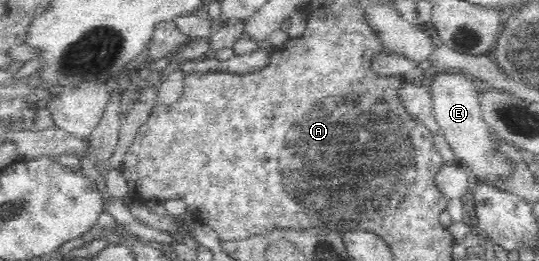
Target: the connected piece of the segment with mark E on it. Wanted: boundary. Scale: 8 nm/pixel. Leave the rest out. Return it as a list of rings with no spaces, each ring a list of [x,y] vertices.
[[[440,70],[429,87],[435,121],[459,164],[472,171],[479,182],[498,187],[499,177],[511,173],[510,165],[494,149],[494,140],[483,121],[472,78],[463,71]]]

